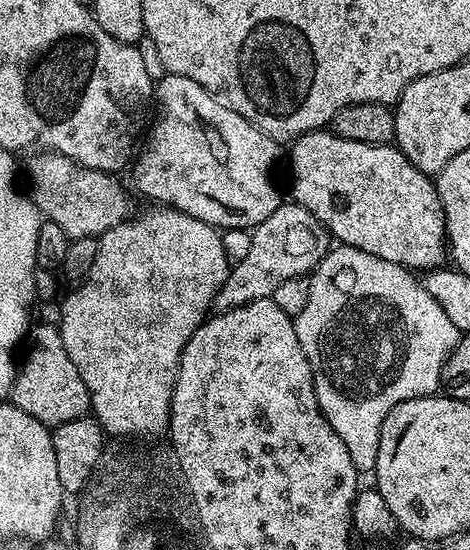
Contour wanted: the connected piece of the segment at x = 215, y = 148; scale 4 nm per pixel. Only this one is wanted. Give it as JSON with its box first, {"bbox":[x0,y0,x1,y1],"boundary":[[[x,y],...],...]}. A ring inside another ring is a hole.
{"bbox":[133,74,281,229],"boundary":[[[164,74],[162,78],[153,91],[154,102],[159,102],[160,107],[155,115],[155,124],[151,127],[151,136],[147,144],[145,139],[143,152],[141,147],[133,163],[136,189],[156,199],[156,204],[174,207],[176,211],[197,217],[216,229],[253,229],[265,221],[269,213],[276,211],[281,202],[274,175],[280,144],[272,136],[245,121],[245,117],[233,113],[233,109],[226,107],[220,99],[214,99],[204,87],[197,85],[197,81],[189,81],[189,77],[180,75]]]}

